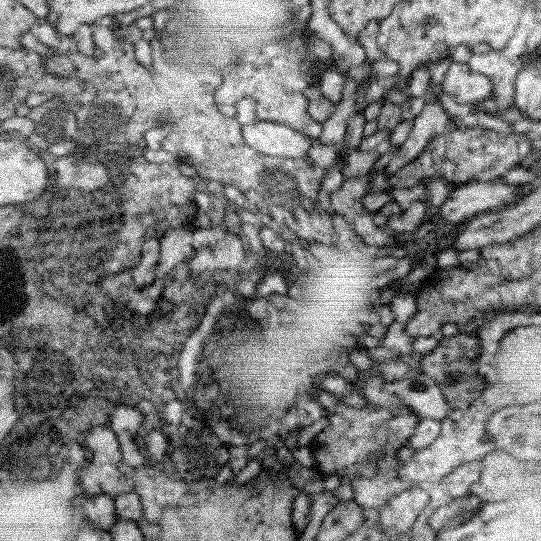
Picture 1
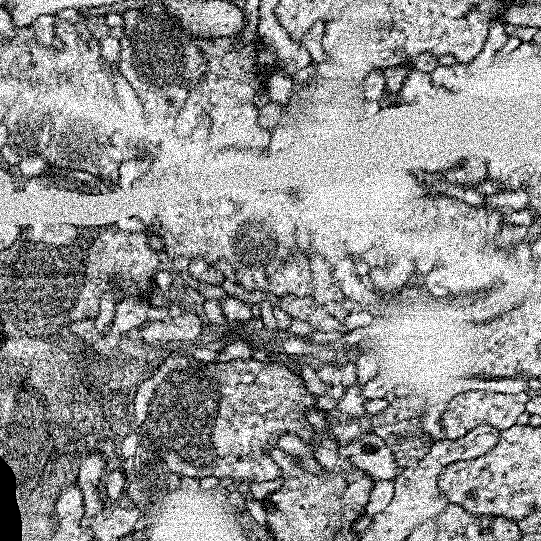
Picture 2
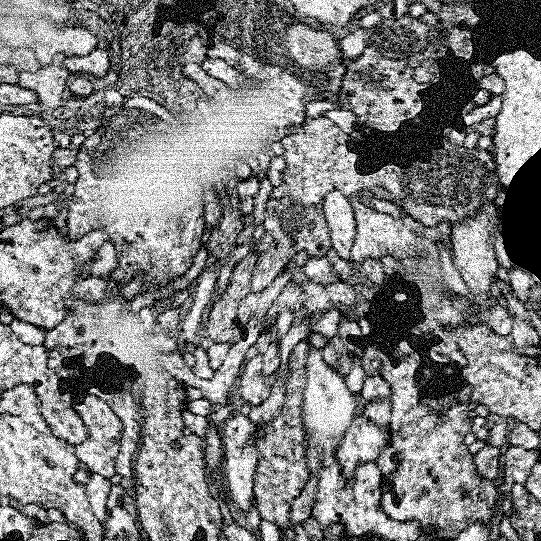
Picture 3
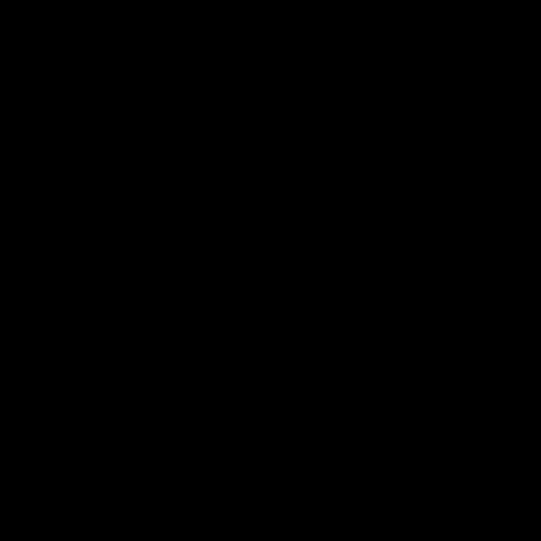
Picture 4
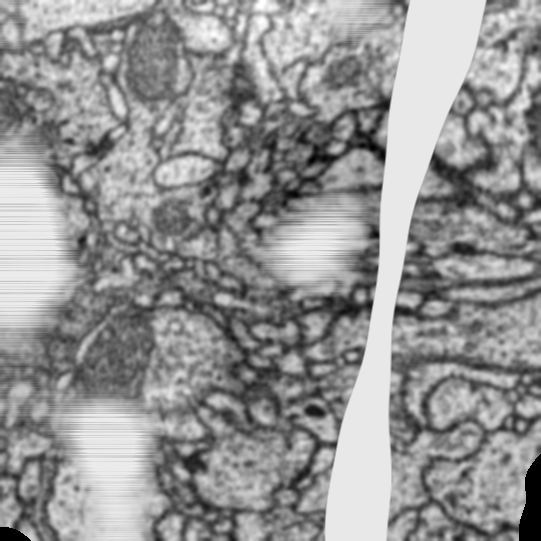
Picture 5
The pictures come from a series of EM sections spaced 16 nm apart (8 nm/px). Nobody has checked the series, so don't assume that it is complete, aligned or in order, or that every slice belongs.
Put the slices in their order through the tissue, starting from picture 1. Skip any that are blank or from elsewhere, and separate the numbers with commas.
1, 2, 5, 3

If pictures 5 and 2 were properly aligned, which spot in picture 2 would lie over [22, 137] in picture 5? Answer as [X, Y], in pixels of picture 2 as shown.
[57, 142]

